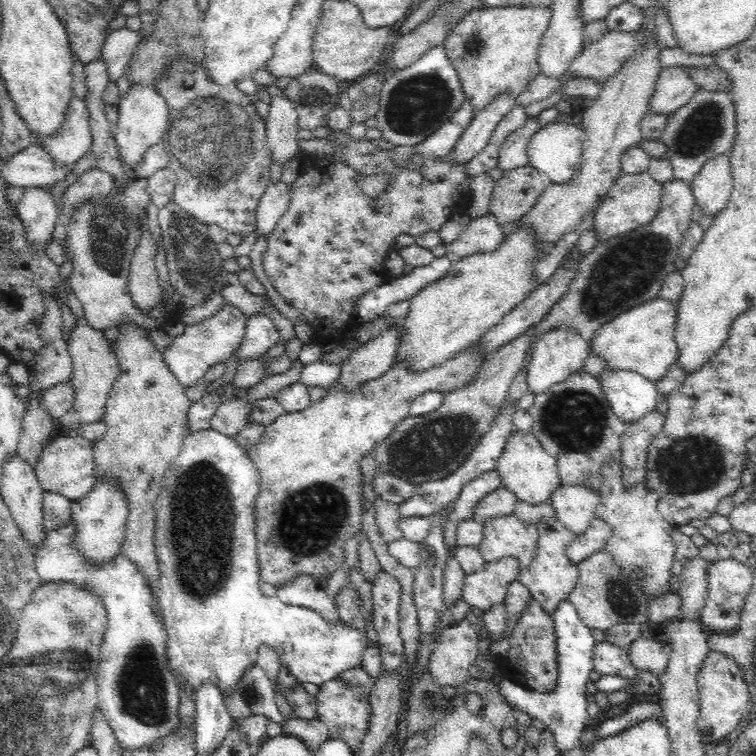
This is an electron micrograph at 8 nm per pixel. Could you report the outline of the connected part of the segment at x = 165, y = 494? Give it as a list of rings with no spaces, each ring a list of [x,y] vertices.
[[[212,427],[204,430],[198,430],[198,432],[190,433],[182,448],[180,448],[180,454],[173,459],[170,466],[167,468],[165,475],[163,476],[162,487],[159,492],[158,498],[155,500],[156,518],[154,518],[154,543],[156,543],[156,560],[158,563],[158,600],[160,601],[160,608],[162,609],[162,619],[165,631],[167,632],[167,659],[170,664],[170,669],[176,678],[176,681],[180,683],[180,676],[187,682],[192,690],[195,691],[204,684],[204,682],[211,682],[215,684],[219,691],[223,695],[223,700],[228,698],[228,692],[236,688],[238,680],[242,678],[242,674],[257,664],[258,648],[260,645],[271,646],[278,655],[282,666],[286,667],[292,676],[295,676],[300,683],[312,683],[320,686],[328,680],[334,680],[337,676],[340,676],[342,672],[351,668],[361,666],[361,655],[368,648],[370,643],[368,637],[366,637],[365,630],[358,630],[356,628],[349,627],[348,624],[342,621],[336,621],[330,623],[318,612],[294,605],[289,607],[284,604],[280,599],[274,596],[265,596],[261,590],[261,580],[259,578],[259,564],[256,550],[256,529],[255,529],[255,498],[259,491],[260,475],[256,465],[252,462],[252,458],[248,457],[248,452],[242,451],[234,438],[224,436],[224,433],[214,430]]]

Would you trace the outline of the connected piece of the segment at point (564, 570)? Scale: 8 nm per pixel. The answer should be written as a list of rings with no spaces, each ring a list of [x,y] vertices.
[[[557,518],[540,520],[537,524],[539,534],[536,554],[528,568],[519,573],[518,580],[528,588],[531,598],[540,603],[544,612],[552,615],[562,600],[568,599],[572,590],[576,587],[579,570],[576,564],[567,557],[569,544],[577,537],[570,528],[566,528]]]

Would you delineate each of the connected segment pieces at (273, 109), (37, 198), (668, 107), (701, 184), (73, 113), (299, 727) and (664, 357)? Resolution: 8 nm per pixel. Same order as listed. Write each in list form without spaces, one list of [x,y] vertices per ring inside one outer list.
[[[285,95],[271,97],[270,115],[265,120],[271,160],[278,166],[299,155],[297,113],[293,102]]]
[[[26,187],[16,211],[26,228],[27,240],[46,248],[53,240],[52,230],[59,212],[52,195],[42,187]]]
[[[667,67],[660,71],[659,77],[655,82],[655,92],[652,93],[651,99],[649,100],[650,108],[648,112],[654,113],[654,118],[658,114],[668,115],[670,113],[676,112],[678,108],[688,104],[688,99],[699,91],[699,85],[694,82],[683,70],[683,67]]]
[[[721,153],[720,156],[712,156],[710,160],[706,160],[689,184],[703,214],[716,215],[728,204],[732,194],[730,155]]]
[[[73,96],[60,130],[52,138],[44,139],[37,144],[51,156],[55,164],[73,165],[91,150],[93,140],[89,116],[86,102]]]
[[[292,715],[287,716],[281,724],[281,732],[300,739],[312,754],[329,739],[328,727],[318,718],[304,720]]]
[[[657,296],[654,300],[628,309],[612,322],[598,328],[589,349],[606,362],[606,369],[636,372],[646,380],[656,382],[668,374],[668,368],[676,363],[679,356],[675,336],[676,318],[678,318],[677,302]]]

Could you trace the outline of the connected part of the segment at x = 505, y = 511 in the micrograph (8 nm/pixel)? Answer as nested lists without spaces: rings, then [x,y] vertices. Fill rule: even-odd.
[[[503,486],[489,492],[478,504],[476,504],[471,519],[482,522],[488,518],[508,516],[515,509],[519,500],[513,492],[506,490]]]

